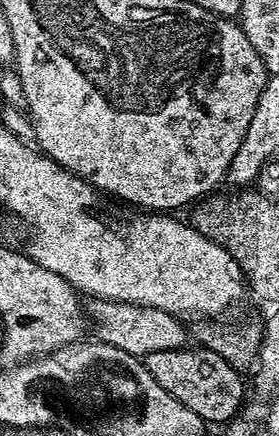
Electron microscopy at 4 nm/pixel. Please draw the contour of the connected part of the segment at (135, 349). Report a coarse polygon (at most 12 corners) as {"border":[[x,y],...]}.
{"border":[[92,299],[95,336],[141,359],[183,349],[185,322],[158,307]]}

